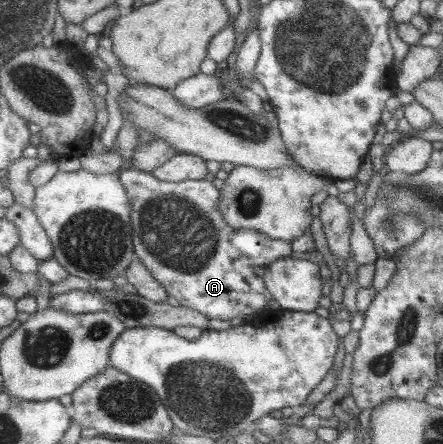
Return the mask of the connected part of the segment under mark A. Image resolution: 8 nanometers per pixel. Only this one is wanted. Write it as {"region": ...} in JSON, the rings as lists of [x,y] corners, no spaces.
{"region":[[[126,166],[120,171],[121,181],[124,182],[125,189],[128,190],[129,201],[132,202],[132,226],[133,239],[136,246],[137,255],[142,262],[149,268],[154,277],[165,287],[170,297],[176,298],[181,306],[187,306],[204,313],[209,319],[235,319],[235,317],[245,317],[245,315],[253,315],[257,311],[261,311],[265,305],[272,300],[272,294],[268,292],[264,286],[264,273],[268,269],[268,265],[281,258],[287,258],[291,253],[290,242],[281,241],[267,237],[265,234],[255,229],[233,229],[231,225],[225,221],[224,214],[220,210],[221,192],[211,181],[202,180],[185,180],[182,182],[161,181],[161,178],[155,177],[152,173],[145,173],[140,169]]]}

